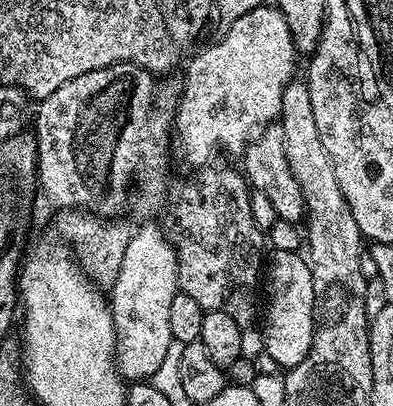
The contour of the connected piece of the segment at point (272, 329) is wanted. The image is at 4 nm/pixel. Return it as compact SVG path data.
M297 250L272 251L273 259L267 262L267 277L263 286L269 289L269 307L264 307L265 331L261 338L265 341L263 350L270 355L280 368L298 366L309 357L309 349L313 343L313 327L315 325L315 284L313 283L313 267L304 257L300 258Z

